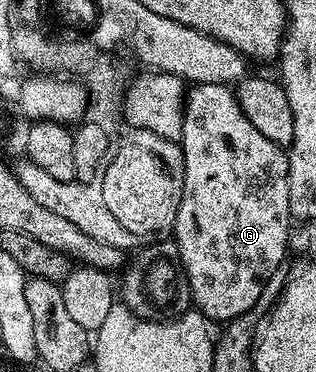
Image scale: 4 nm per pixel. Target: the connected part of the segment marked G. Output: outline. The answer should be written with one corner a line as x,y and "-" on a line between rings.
195,83
187,91
186,102
182,105
180,147
182,149
182,165
184,166
182,197
180,198
180,206
176,210
176,222
174,223
172,239
178,246
178,253
182,259
182,269
185,270
186,280
190,284
190,299
193,307
201,312
207,321
222,320
221,322
229,322
237,320
250,314
246,312
252,311
257,304
260,304
264,281
275,275
274,267
285,258
286,254
288,255
287,240
292,229
292,217
288,206
287,153
284,151
283,145
268,142
268,138
264,138
264,134
260,134
260,130
256,130
256,126
252,126
252,122
248,122
244,110
240,110
237,95
225,84

